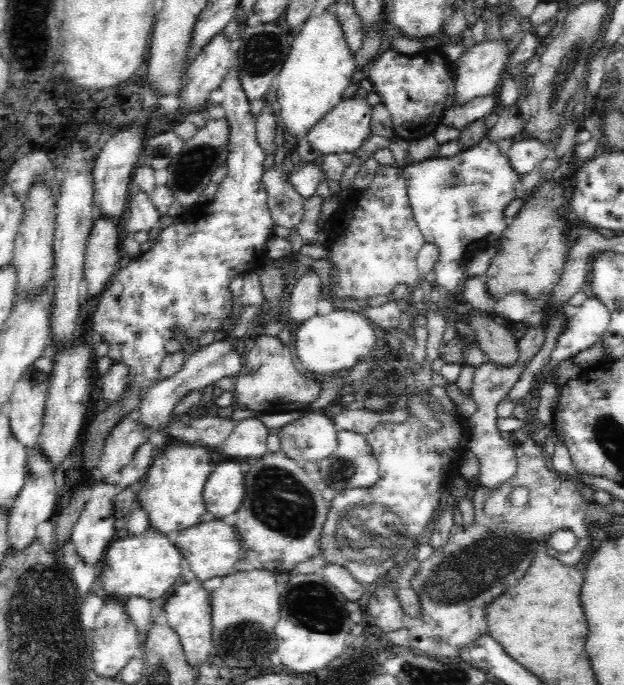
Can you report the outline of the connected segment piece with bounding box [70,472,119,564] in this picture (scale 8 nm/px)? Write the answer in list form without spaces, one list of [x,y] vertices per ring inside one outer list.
[[[95,472],[96,482],[92,488],[92,496],[90,500],[85,503],[85,508],[76,525],[72,529],[71,541],[76,544],[78,555],[82,560],[90,564],[101,564],[105,558],[107,549],[112,544],[112,538],[114,538],[115,521],[118,516],[116,515],[115,497],[118,494],[119,488],[114,482],[105,482],[100,472]]]

